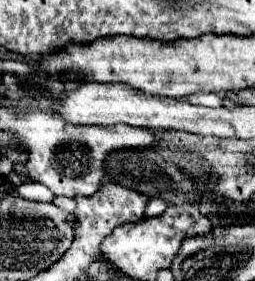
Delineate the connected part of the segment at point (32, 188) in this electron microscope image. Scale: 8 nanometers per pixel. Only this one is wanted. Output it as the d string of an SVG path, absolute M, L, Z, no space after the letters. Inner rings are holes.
M38 182L20 184L16 188L16 194L22 198L28 198L28 200L36 200L36 202L52 202L52 198L54 198L54 194L50 194L50 190Z

